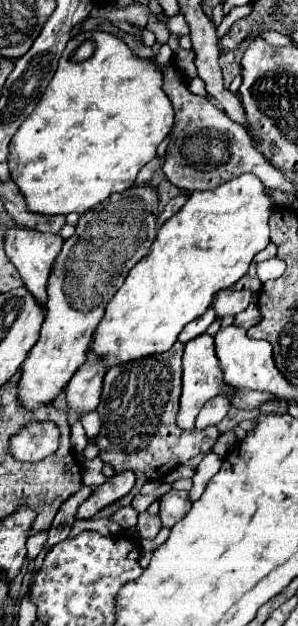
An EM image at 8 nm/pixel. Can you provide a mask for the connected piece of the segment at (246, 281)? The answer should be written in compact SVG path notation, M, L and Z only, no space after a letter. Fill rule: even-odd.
M254 262L250 264L248 274L246 274L246 276L242 276L242 278L234 284L234 288L240 288L240 290L251 290L255 296L260 293L262 286L263 283L260 281L260 278L256 276L256 264L254 264Z

